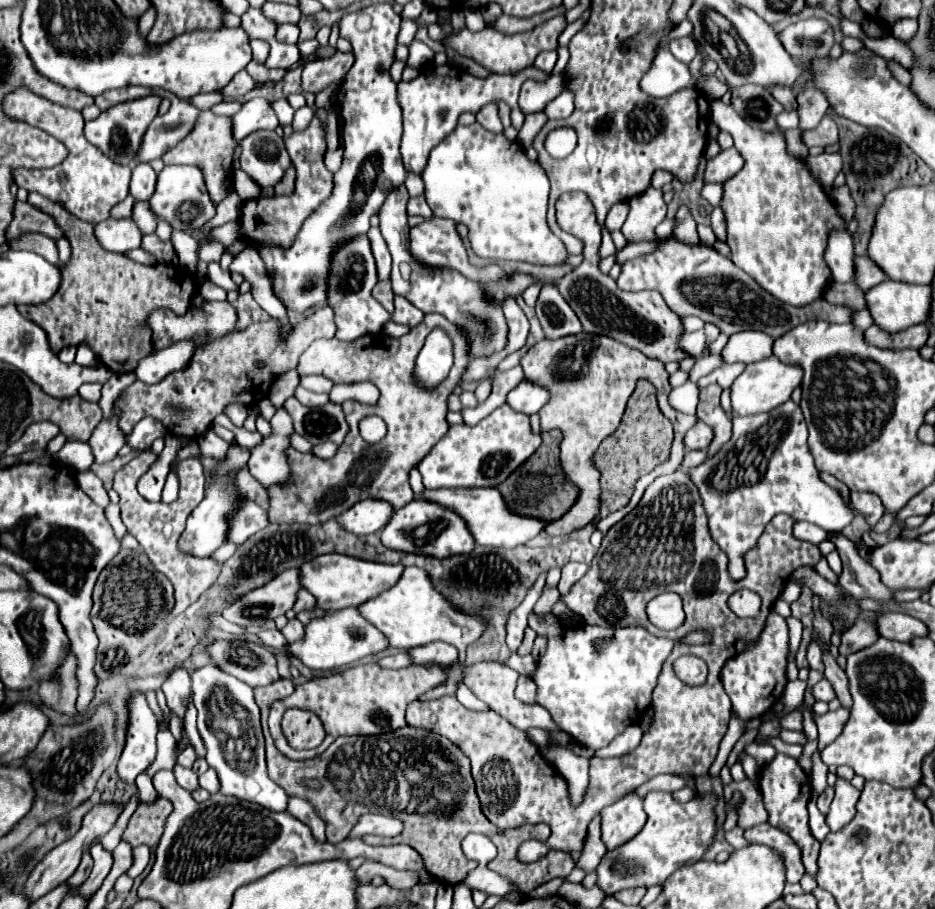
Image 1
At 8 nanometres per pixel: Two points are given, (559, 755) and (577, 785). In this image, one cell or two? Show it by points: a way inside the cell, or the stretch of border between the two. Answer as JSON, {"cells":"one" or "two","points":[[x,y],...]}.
{"cells":"one","points":[[571,770]]}

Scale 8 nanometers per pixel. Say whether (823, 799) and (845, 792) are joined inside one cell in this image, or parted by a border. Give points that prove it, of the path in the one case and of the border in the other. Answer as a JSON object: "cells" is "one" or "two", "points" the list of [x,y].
{"cells":"two","points":[[825,815],[829,812],[830,804],[832,803],[832,800],[835,796],[834,788]]}

